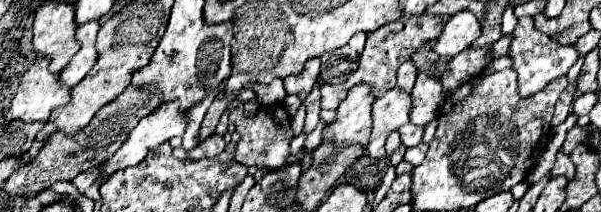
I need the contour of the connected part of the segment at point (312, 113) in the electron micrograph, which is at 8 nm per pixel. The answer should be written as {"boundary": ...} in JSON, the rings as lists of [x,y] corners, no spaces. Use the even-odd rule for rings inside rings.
{"boundary":[[[318,84],[316,88],[308,94],[308,98],[304,100],[304,106],[306,106],[306,124],[304,124],[304,134],[310,134],[316,124],[320,122],[318,118],[318,112],[320,112],[320,90],[318,90]]]}

